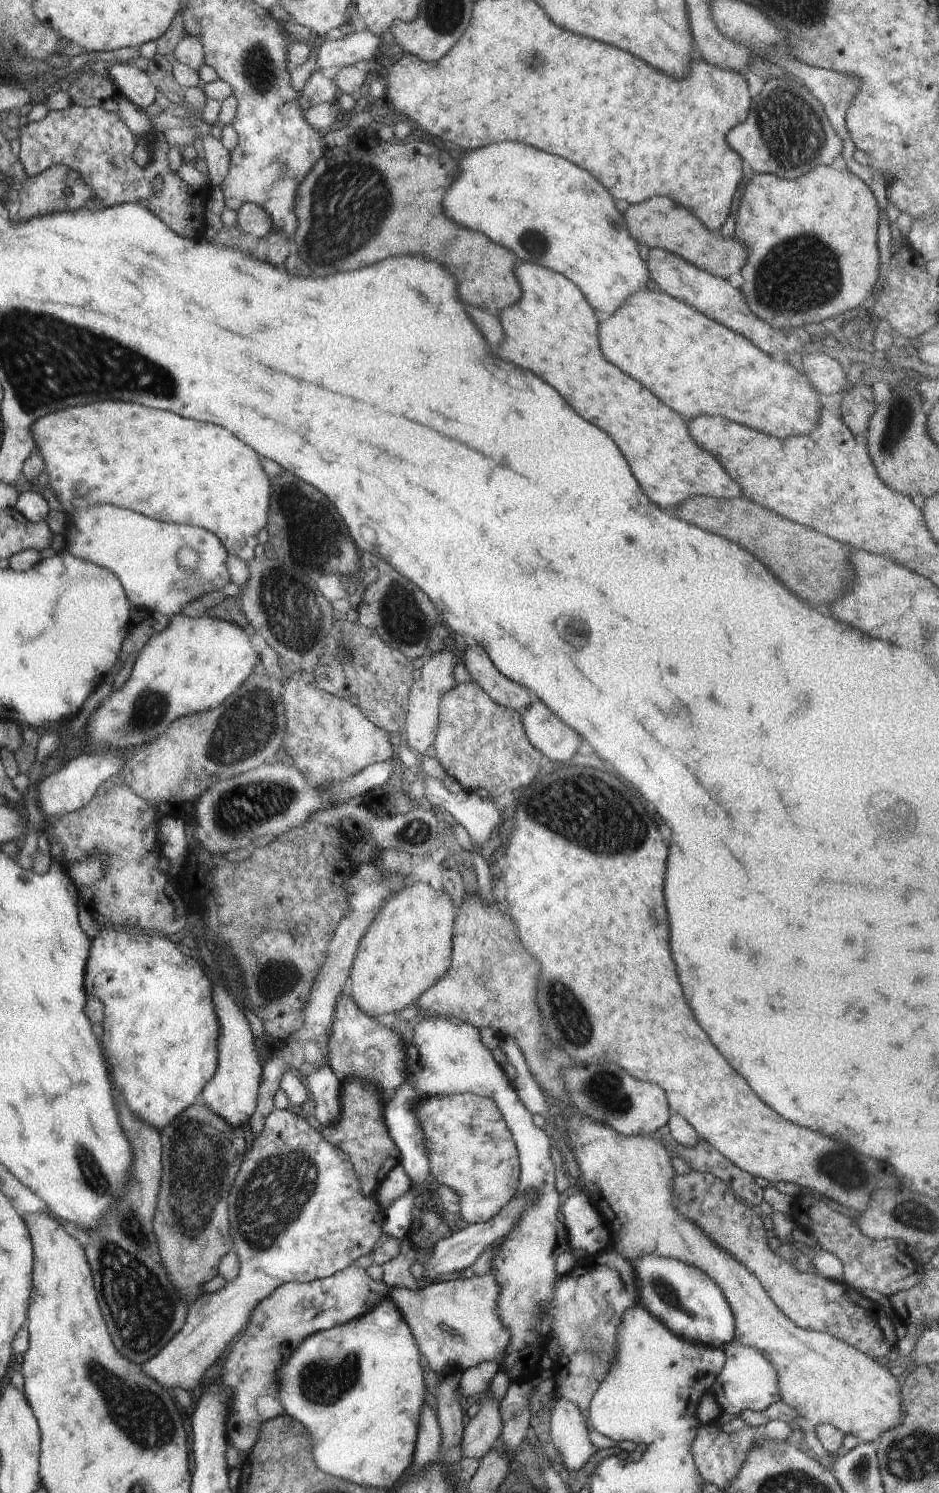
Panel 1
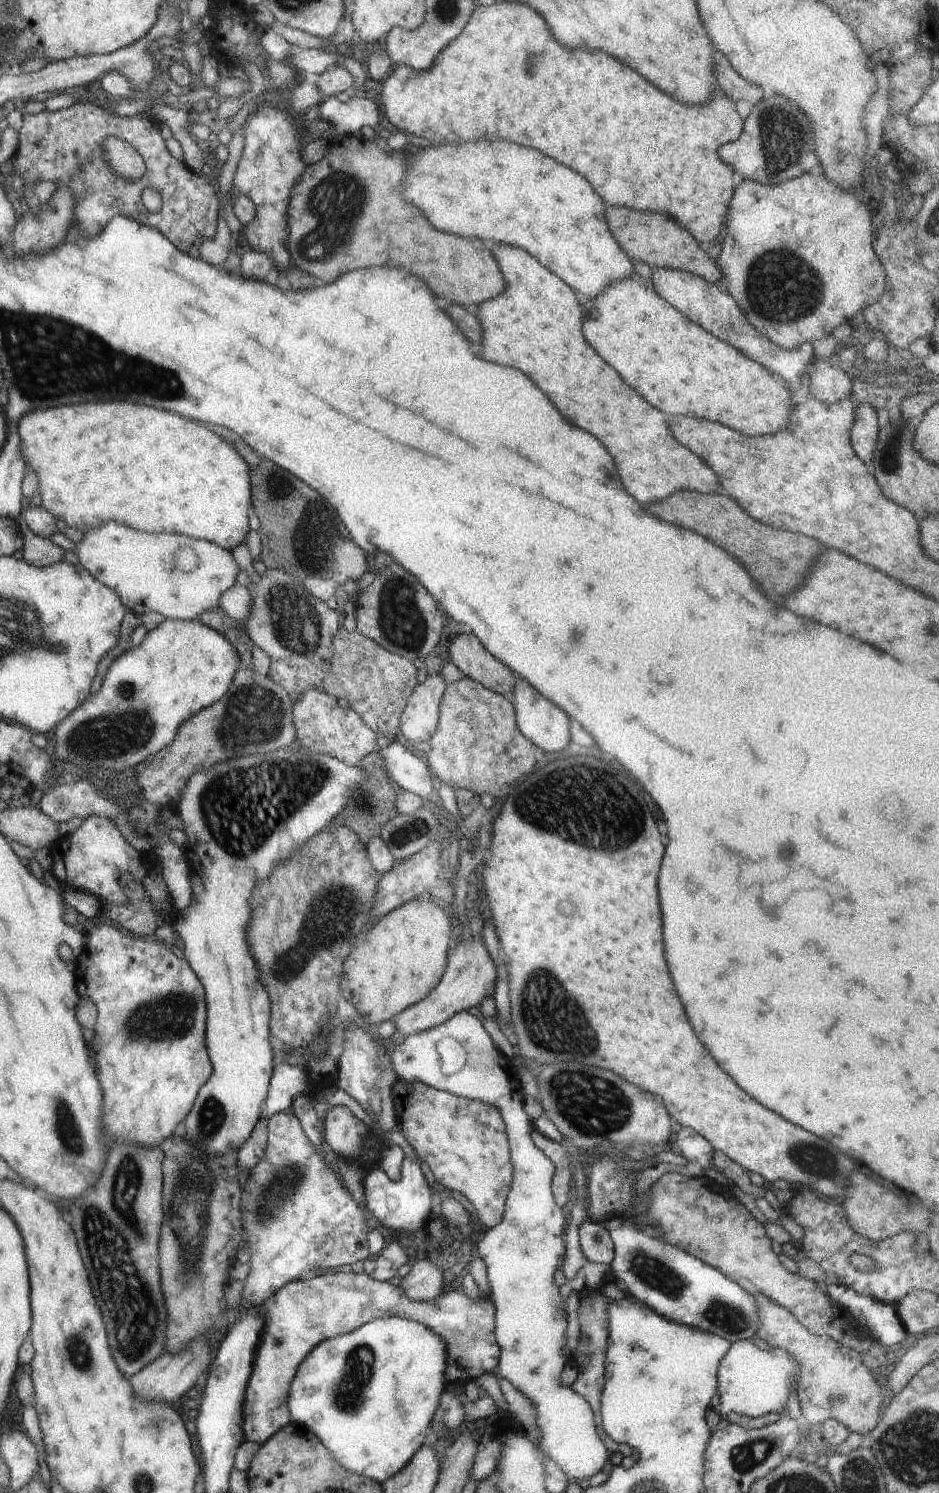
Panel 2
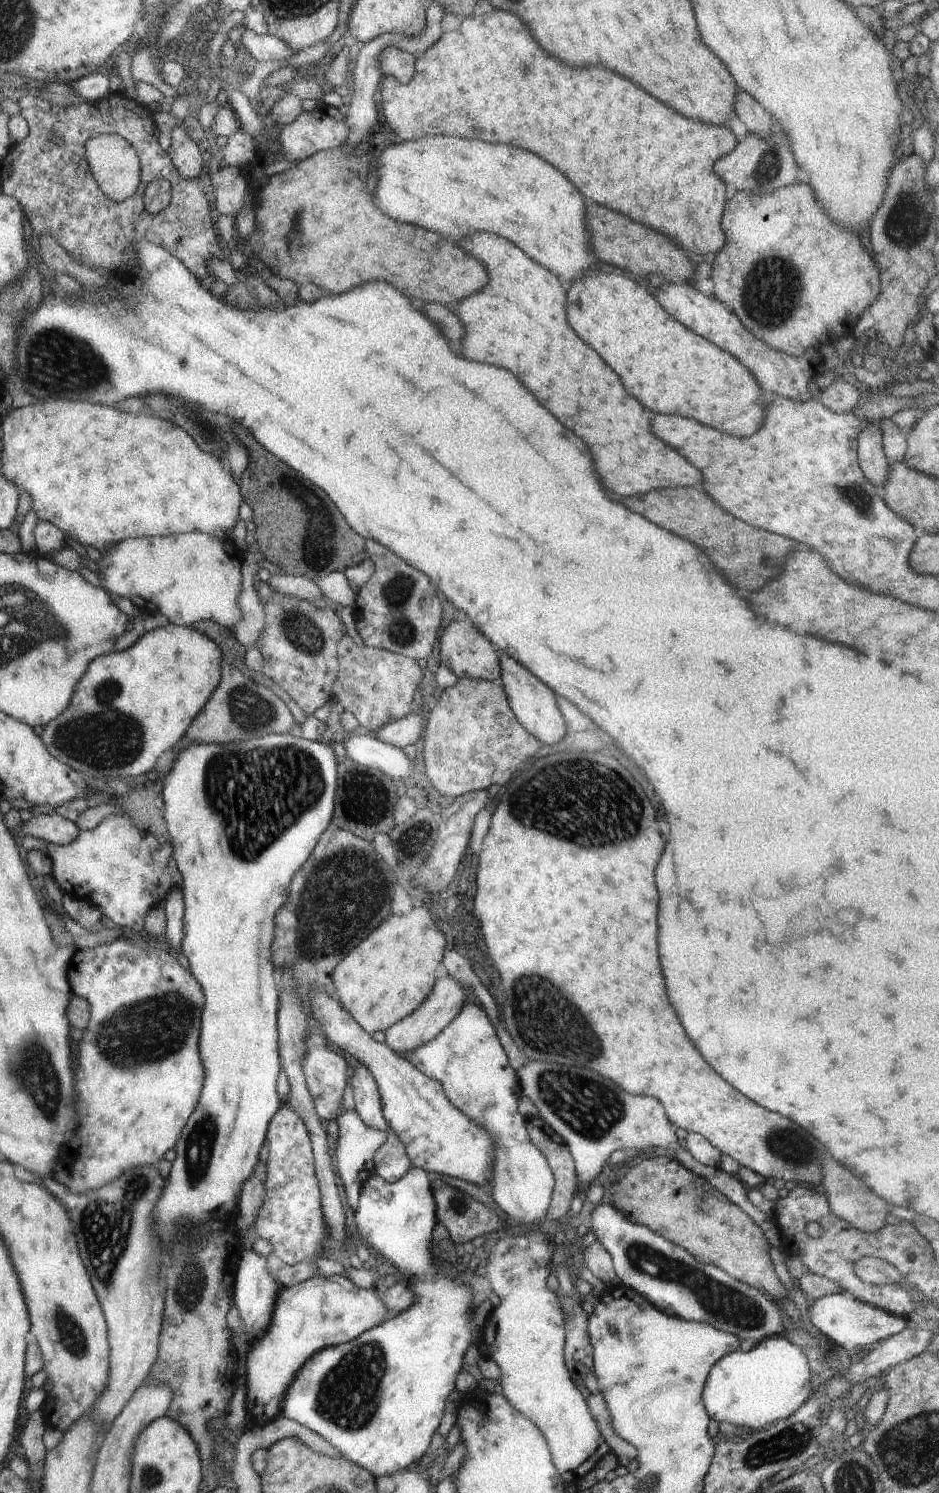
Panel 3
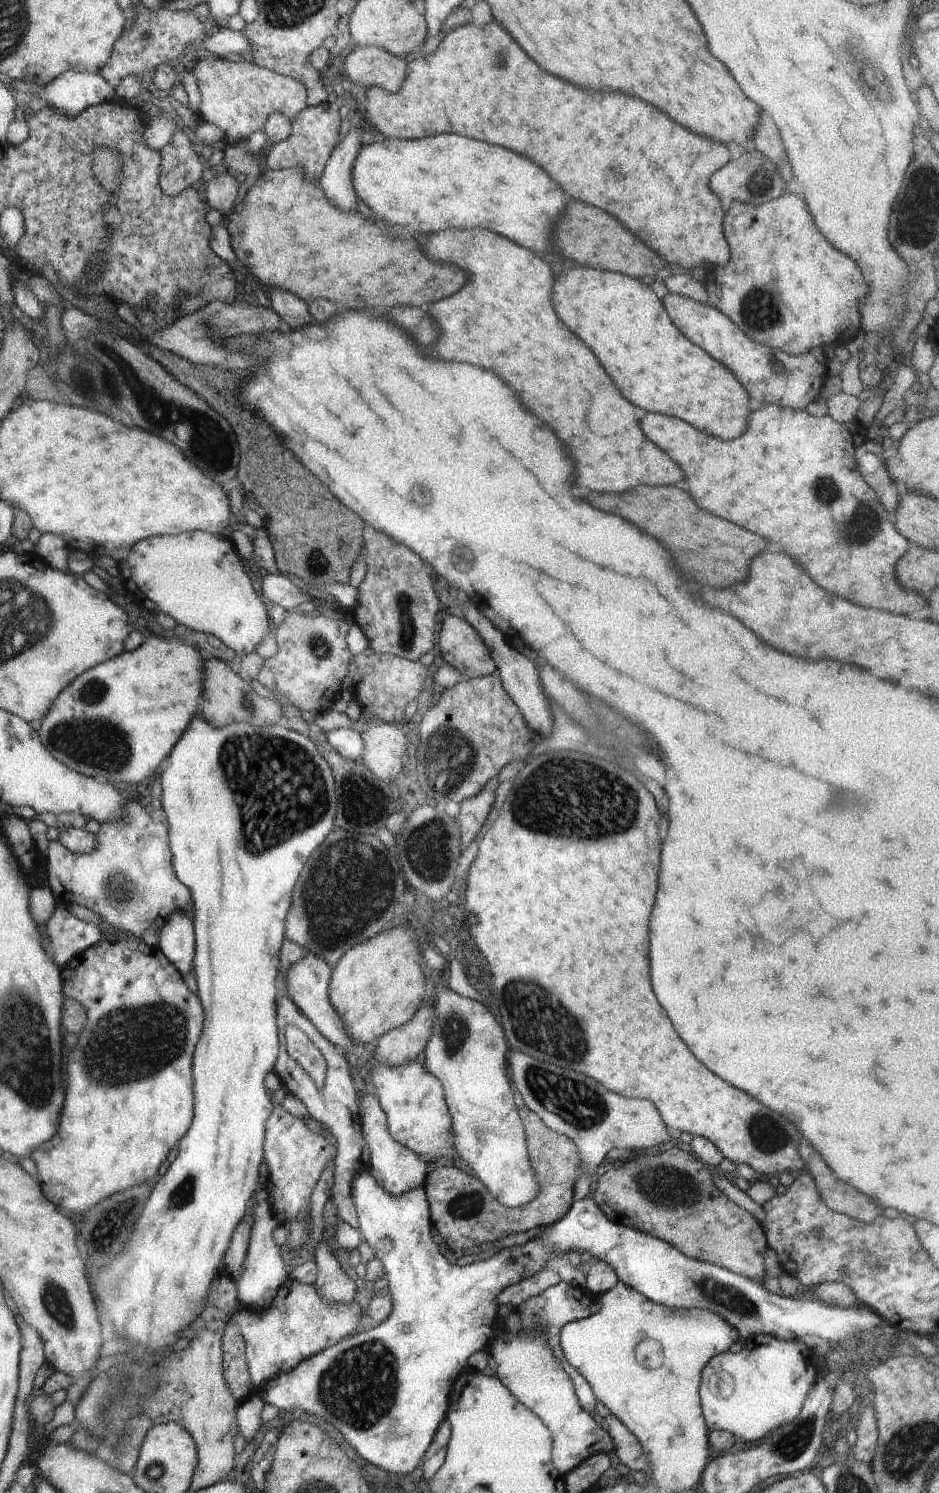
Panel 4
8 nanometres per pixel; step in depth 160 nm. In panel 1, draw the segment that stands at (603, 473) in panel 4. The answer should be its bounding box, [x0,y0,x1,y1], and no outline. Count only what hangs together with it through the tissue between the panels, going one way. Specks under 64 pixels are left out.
[498,260,742,508]

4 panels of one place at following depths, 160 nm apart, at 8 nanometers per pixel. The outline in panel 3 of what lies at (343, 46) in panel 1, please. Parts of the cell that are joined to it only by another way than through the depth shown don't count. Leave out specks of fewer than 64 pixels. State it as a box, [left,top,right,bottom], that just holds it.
[240,29,296,62]

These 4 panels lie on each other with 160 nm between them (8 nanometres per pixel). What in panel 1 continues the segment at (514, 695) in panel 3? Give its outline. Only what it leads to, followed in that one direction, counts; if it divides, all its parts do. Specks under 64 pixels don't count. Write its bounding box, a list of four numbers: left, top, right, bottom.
[521,699,580,762]

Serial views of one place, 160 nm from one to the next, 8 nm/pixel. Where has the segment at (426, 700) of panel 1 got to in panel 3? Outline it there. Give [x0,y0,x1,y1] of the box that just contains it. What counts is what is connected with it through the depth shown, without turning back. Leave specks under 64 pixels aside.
[373,704,426,749]

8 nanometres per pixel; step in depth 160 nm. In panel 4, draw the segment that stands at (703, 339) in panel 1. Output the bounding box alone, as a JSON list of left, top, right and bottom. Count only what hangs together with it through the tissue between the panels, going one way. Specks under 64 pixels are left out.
[552,266,754,440]

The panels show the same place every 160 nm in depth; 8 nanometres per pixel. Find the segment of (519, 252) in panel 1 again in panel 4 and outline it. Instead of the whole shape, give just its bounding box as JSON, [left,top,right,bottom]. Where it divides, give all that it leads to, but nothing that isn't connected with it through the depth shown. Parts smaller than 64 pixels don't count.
[351,134,564,252]

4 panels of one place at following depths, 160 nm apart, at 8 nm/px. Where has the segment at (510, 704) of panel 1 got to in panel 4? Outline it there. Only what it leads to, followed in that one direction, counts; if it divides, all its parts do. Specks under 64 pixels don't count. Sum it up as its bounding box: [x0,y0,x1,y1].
[439,615,497,679]

